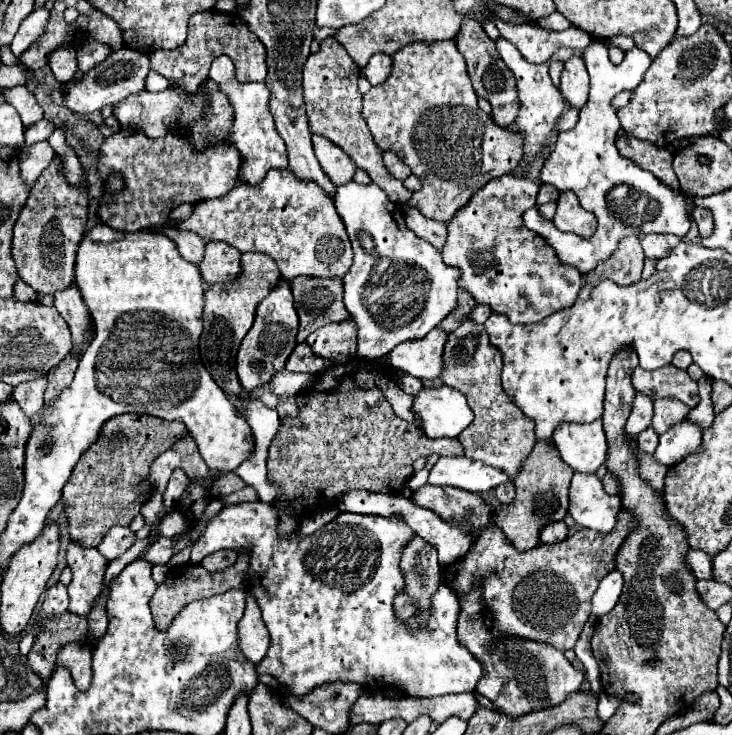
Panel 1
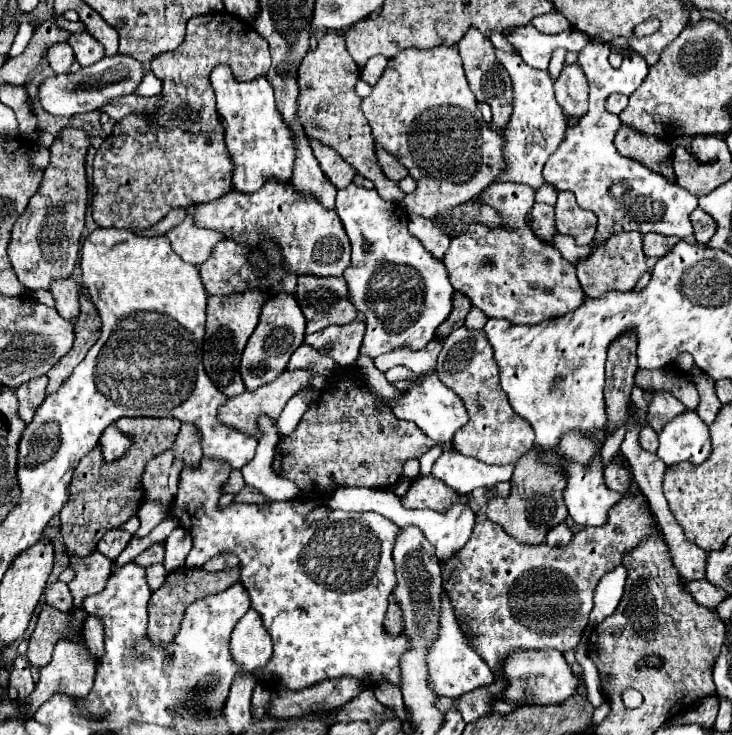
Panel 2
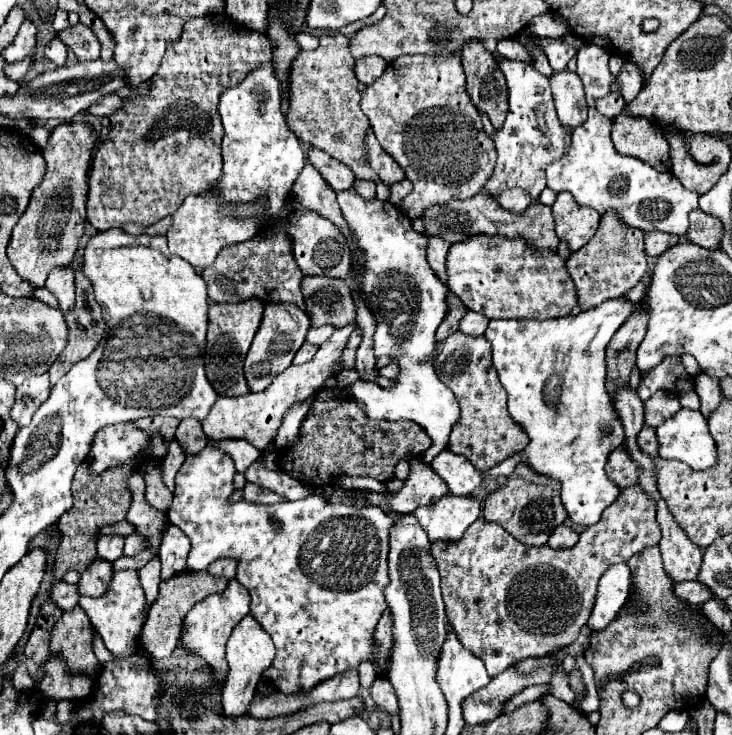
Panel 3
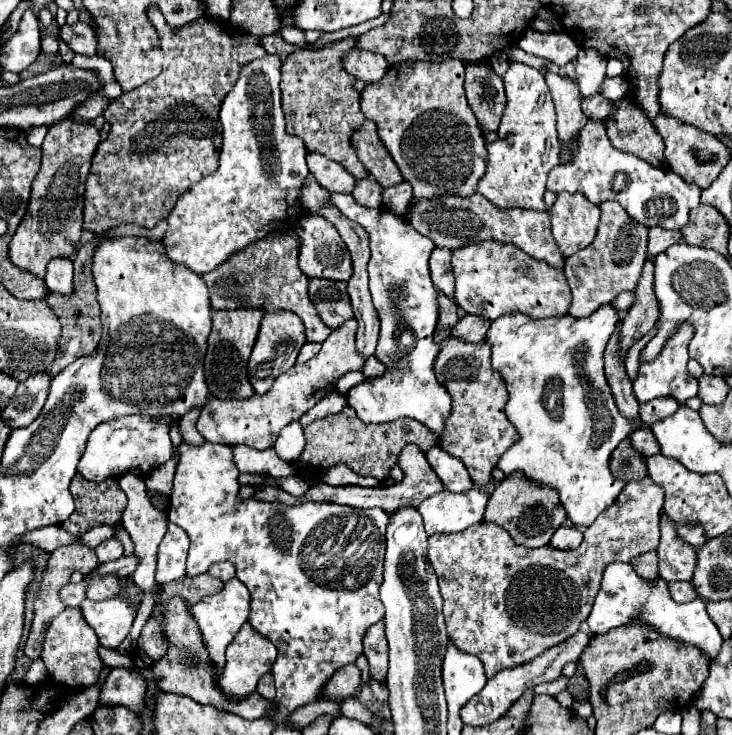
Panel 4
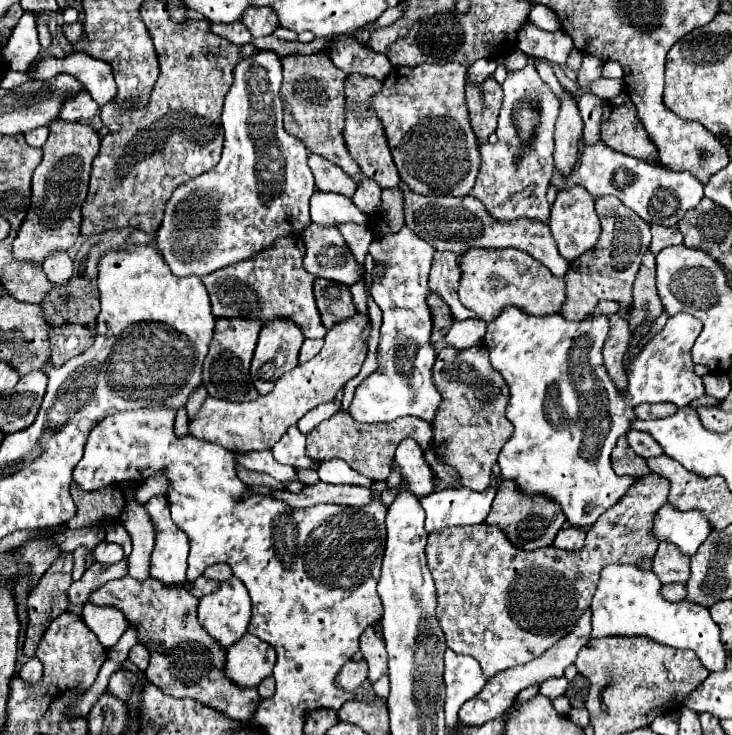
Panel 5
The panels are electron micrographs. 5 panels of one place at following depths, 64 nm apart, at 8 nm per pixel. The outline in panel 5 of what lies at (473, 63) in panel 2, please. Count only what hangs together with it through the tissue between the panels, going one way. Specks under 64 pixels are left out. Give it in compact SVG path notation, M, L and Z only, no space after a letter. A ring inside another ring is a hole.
M492 78L484 88L472 88L466 84L466 104L472 120L472 128L478 136L478 142L486 142L488 136L496 130L498 112L502 108L502 88Z

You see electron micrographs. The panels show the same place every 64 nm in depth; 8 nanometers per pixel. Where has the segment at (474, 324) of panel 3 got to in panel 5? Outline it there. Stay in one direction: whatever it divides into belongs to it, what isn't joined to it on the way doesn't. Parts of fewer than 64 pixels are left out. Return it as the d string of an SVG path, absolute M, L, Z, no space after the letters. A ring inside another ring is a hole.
M468 318L464 322L454 322L450 332L446 334L446 342L450 346L458 346L458 348L470 348L482 342L484 334L486 334L486 322L478 320L478 318Z

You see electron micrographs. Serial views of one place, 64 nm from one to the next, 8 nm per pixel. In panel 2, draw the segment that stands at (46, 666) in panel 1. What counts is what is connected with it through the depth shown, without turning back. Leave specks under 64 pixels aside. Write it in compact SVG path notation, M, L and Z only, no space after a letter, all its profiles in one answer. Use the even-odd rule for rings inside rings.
M44 606L38 616L36 630L30 638L30 646L26 652L28 662L38 668L48 666L52 660L54 646L58 644L58 640L64 638L64 630L70 628L70 624L72 624L70 614L64 614L64 612L50 608L50 606Z

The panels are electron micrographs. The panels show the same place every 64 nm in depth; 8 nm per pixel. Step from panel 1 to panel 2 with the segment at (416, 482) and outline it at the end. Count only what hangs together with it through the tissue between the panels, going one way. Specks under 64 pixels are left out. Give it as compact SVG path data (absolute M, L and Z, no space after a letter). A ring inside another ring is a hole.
M424 455L421 456L419 459L420 462L420 472L419 474L414 477L411 482L415 482L420 477L425 477L431 474L431 470L433 467L434 462L438 459L440 455Z

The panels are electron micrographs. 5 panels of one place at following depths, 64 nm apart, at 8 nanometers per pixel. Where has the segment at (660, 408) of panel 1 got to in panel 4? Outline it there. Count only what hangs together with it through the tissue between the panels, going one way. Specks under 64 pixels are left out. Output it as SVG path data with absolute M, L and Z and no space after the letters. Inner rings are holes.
M670 396L656 398L656 400L650 400L646 404L640 404L640 420L646 426L652 426L652 424L664 420L666 416L674 414L678 408L680 408L680 404L676 404L676 400L672 400Z

